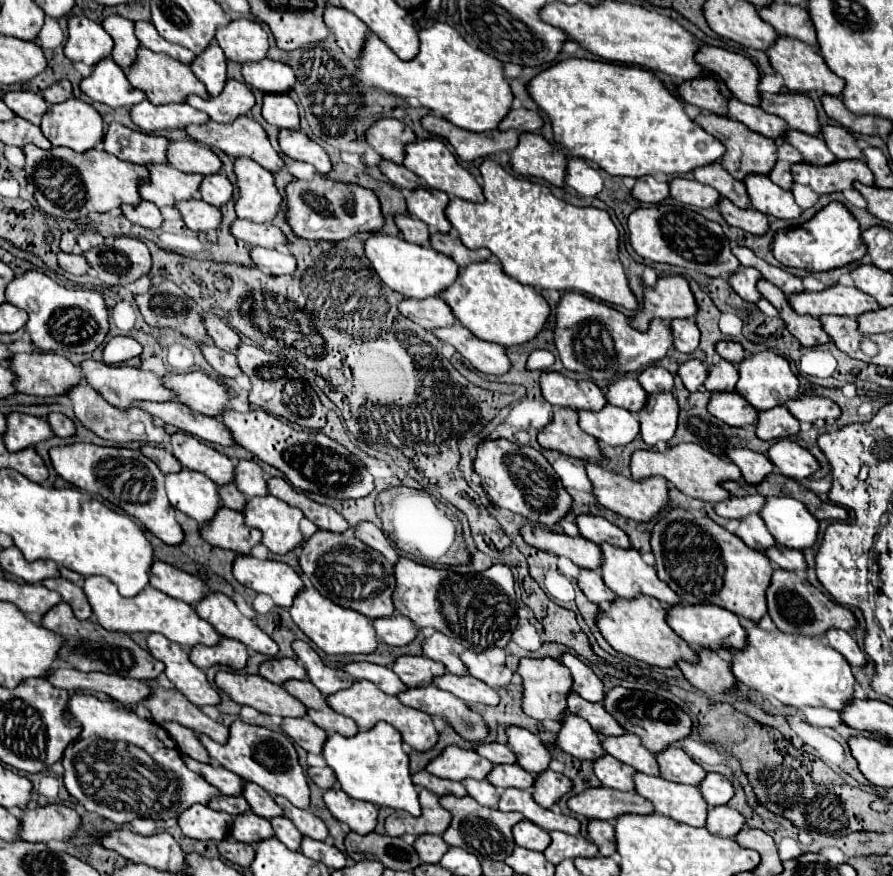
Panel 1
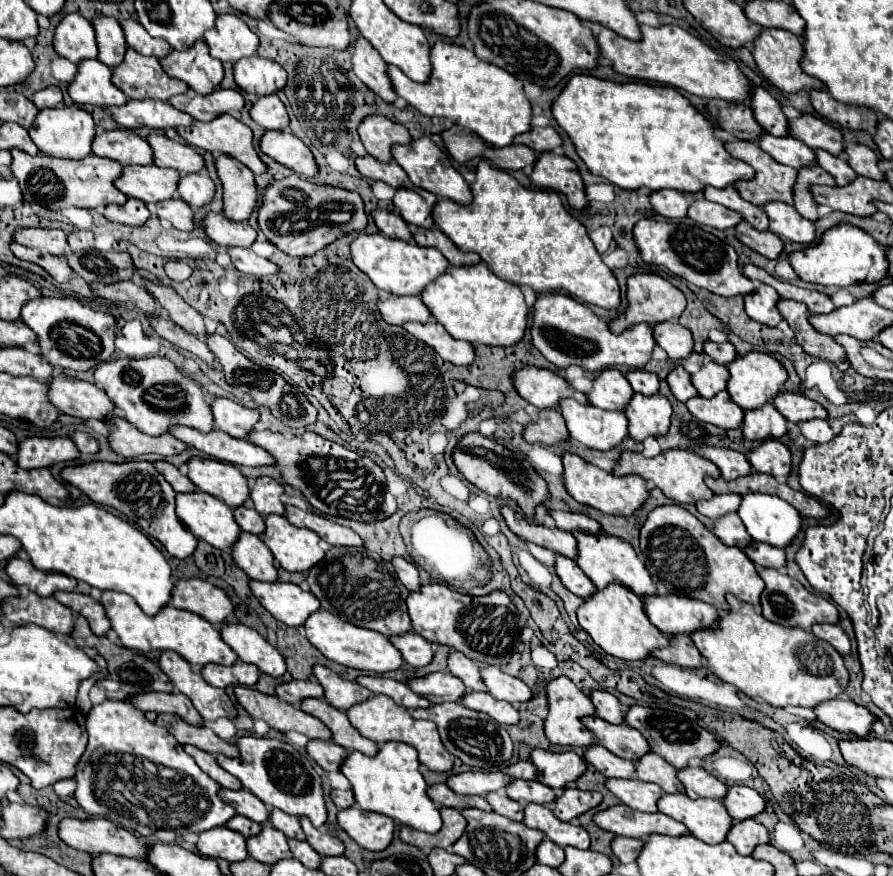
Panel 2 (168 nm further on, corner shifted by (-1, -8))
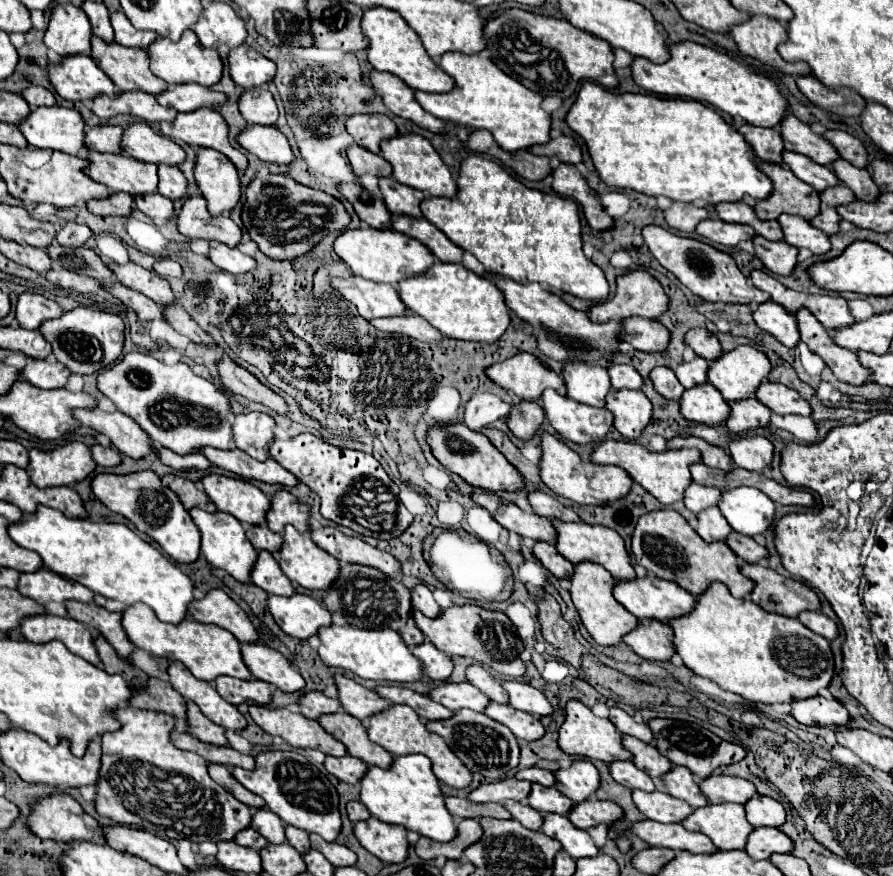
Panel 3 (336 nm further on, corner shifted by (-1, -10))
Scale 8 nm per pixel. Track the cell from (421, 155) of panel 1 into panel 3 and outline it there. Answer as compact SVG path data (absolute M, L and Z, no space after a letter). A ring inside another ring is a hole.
M406 134L406 136L394 136L382 142L382 156L392 164L394 178L400 184L412 186L422 190L426 196L446 196L452 198L458 192L456 182L452 180L450 168L442 162L440 154L434 150L434 146L420 134Z

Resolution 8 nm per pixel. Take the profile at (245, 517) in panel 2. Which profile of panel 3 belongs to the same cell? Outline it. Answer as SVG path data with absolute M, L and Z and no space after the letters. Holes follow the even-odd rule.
M256 524L256 526L250 526L246 530L246 536L248 540L252 542L252 546L256 550L268 550L268 552L276 552L276 548L280 548L280 534L272 532L268 526L264 524Z

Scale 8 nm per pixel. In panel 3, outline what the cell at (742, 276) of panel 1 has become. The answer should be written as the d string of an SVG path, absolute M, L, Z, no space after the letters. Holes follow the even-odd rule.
M772 300L762 302L752 312L752 316L754 316L754 322L758 324L758 328L776 336L784 346L792 348L798 344L800 336L798 336L798 328L796 328L796 318L788 310L784 310L780 304L776 304Z

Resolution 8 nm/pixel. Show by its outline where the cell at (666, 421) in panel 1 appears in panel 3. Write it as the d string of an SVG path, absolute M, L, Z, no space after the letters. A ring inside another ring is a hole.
M612 390L606 408L614 414L616 430L628 440L636 440L652 422L652 402L642 390Z

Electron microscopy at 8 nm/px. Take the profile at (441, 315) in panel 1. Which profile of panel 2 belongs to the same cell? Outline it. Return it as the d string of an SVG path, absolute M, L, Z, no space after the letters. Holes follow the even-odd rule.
M380 296L378 298L378 312L382 314L384 322L388 324L404 324L404 322L428 322L434 320L428 308L422 304L420 296L396 298L396 296Z

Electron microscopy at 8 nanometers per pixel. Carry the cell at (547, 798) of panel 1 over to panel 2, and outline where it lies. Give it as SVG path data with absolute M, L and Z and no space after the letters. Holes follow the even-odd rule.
M566 788L562 796L556 798L556 802L552 804L552 812L556 814L556 818L560 820L574 820L580 814L596 808L602 802L602 794L600 792L584 792L578 788Z

